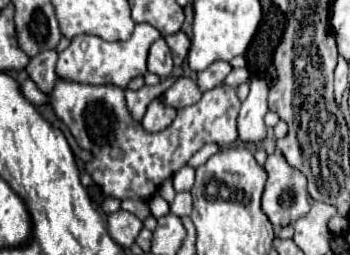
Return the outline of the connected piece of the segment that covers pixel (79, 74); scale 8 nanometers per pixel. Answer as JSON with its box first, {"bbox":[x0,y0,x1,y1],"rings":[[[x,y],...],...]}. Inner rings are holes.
{"bbox":[56,24,162,88],"rings":[[[136,24],[134,34],[126,42],[106,42],[98,36],[76,36],[72,38],[72,44],[58,54],[58,66],[56,74],[62,80],[78,82],[78,84],[92,84],[92,86],[104,86],[112,84],[118,88],[126,88],[128,82],[136,76],[142,76],[146,72],[146,58],[150,46],[162,38],[162,34],[152,28],[150,24]]]}

